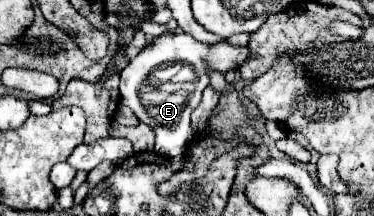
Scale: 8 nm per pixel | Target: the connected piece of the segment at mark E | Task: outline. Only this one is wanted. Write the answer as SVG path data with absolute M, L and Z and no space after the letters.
M184 32L162 34L154 38L152 44L144 46L140 54L128 62L128 66L120 72L120 98L122 104L128 106L136 118L148 124L154 134L154 152L160 156L178 156L184 154L194 138L190 128L190 112L200 104L202 90L210 84L208 74L204 70L204 62L210 68L226 72L248 58L248 48L236 48L228 42L220 42L214 48L206 48L192 36Z

